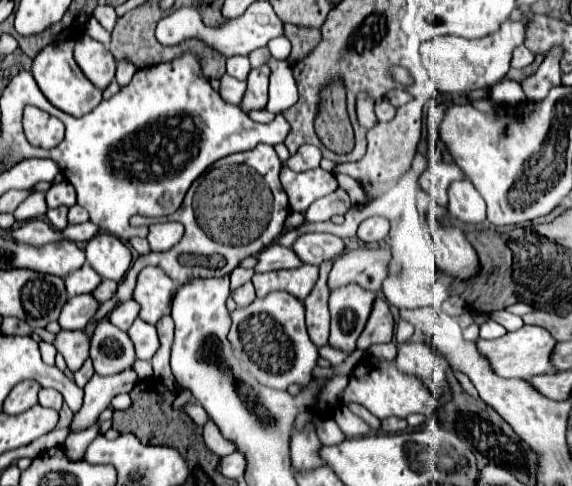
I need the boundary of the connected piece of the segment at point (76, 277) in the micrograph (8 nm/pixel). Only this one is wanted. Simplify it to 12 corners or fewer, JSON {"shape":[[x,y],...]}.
{"shape":[[89,264],[65,278],[69,296],[93,292],[101,276]]}

